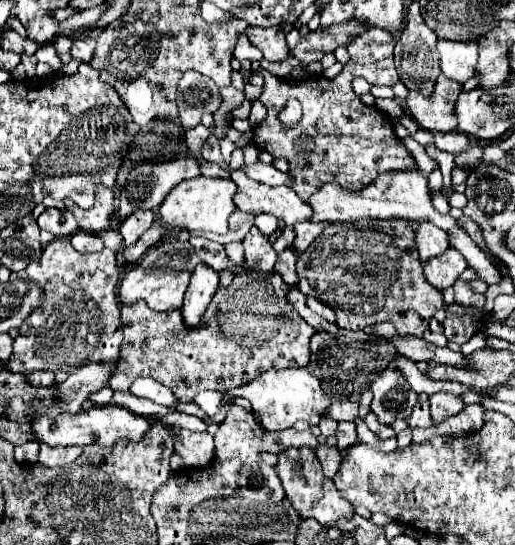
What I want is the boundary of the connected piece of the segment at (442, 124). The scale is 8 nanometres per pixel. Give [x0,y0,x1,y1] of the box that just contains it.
[406,74,462,134]

